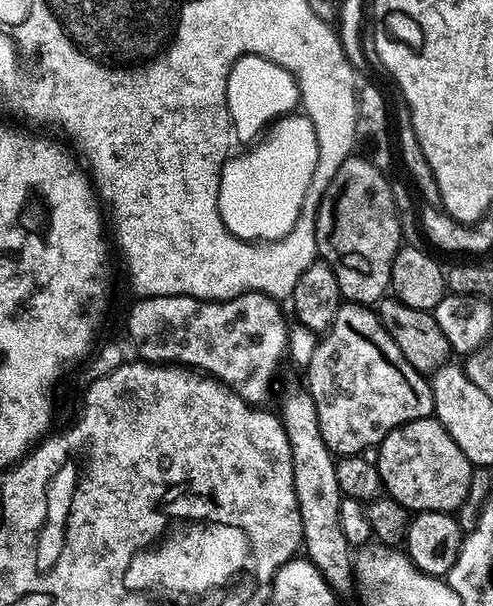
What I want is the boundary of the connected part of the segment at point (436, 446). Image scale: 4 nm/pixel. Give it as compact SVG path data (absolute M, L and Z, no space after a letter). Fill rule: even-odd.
M437 418L412 420L388 432L385 440L376 447L377 454L376 465L385 493L407 510L454 514L460 504L464 504L464 496L468 496L468 488L472 484L474 467L468 456L460 452L460 444L448 436Z

